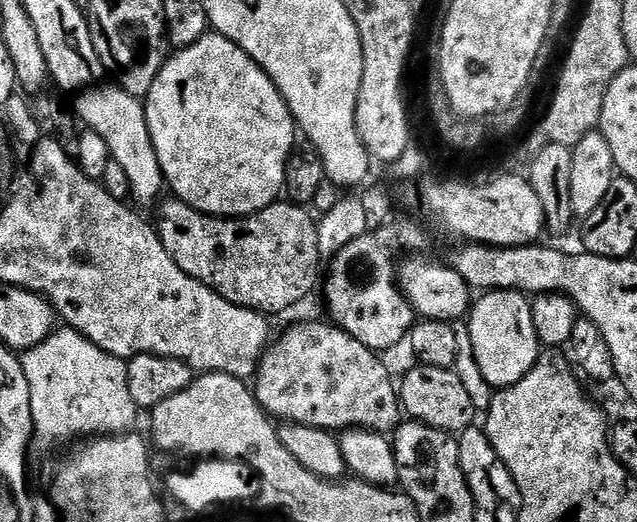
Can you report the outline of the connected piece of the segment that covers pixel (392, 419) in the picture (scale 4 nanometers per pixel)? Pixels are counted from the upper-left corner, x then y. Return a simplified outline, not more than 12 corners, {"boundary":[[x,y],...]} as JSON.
{"boundary":[[332,322],[266,348],[255,395],[334,434],[402,423],[384,359]]}

